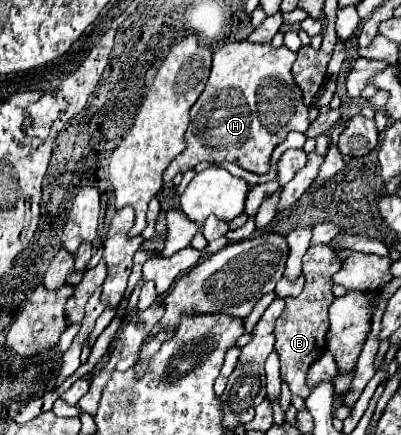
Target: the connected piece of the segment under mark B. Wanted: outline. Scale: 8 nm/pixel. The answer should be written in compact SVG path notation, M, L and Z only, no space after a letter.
M317 245L309 247L303 257L303 275L305 287L297 297L285 299L285 311L275 321L275 349L281 357L281 379L289 385L293 395L307 399L313 393L313 387L307 385L307 371L311 363L325 351L325 335L327 335L327 311L333 303L333 275L343 267L341 251L333 249L331 245Z

